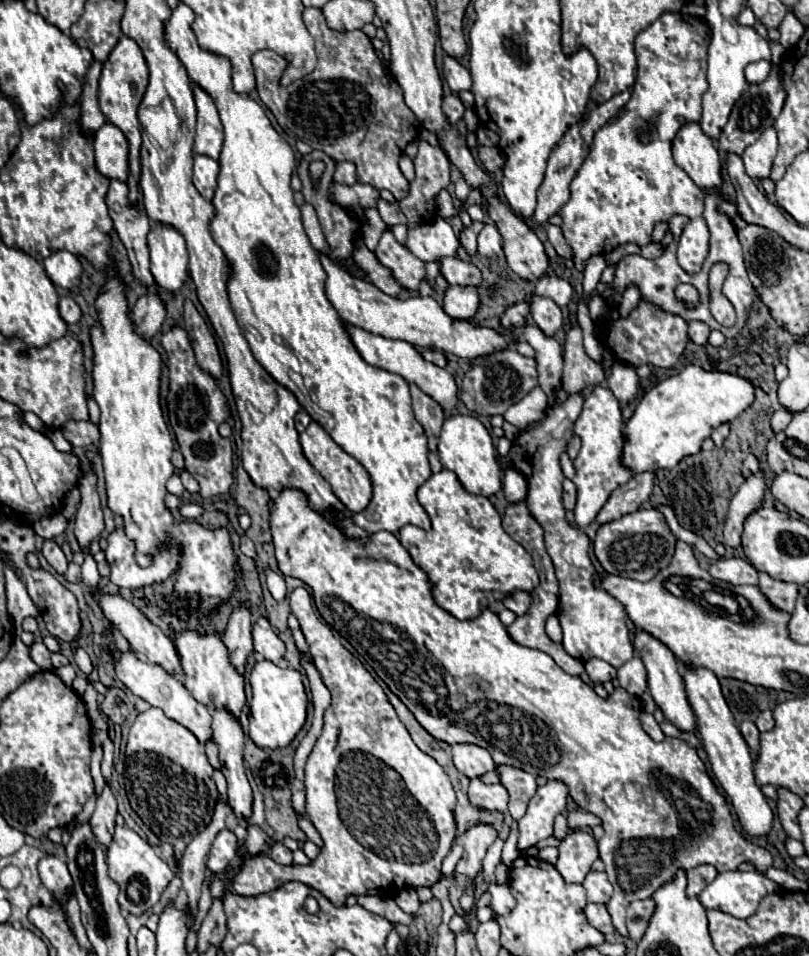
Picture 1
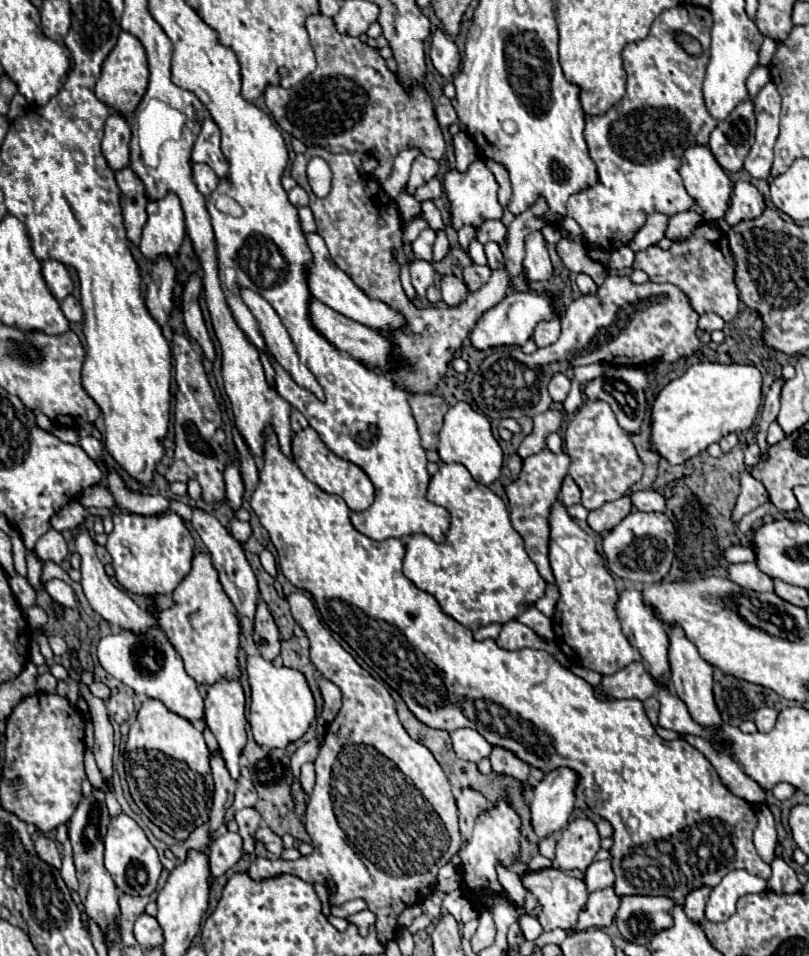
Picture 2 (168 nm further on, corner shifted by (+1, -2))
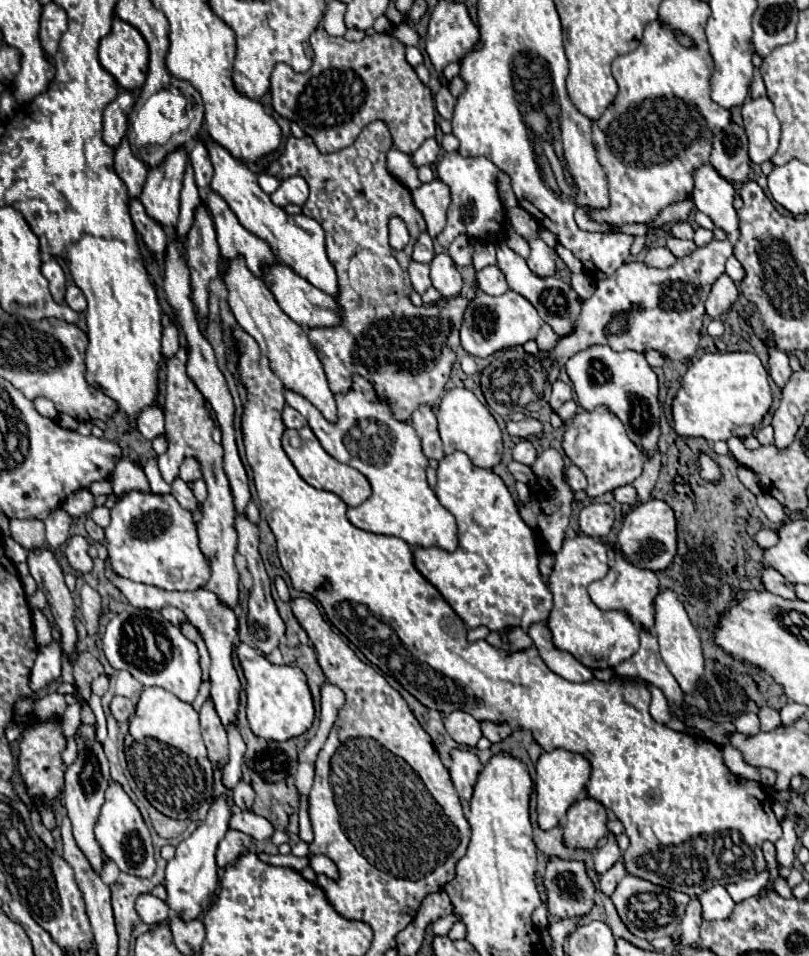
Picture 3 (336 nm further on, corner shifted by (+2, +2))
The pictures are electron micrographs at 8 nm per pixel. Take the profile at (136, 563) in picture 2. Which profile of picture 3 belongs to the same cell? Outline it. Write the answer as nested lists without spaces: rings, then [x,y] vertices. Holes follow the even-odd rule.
[[[132,491],[120,497],[112,509],[112,523],[106,527],[106,547],[112,571],[130,581],[156,585],[168,591],[194,591],[210,579],[210,565],[198,549],[198,533],[192,513],[182,509],[172,495]]]

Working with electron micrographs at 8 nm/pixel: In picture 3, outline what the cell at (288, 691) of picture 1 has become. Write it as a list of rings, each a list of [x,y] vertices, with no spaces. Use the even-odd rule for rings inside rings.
[[[240,643],[238,659],[246,677],[246,715],[252,733],[268,741],[288,741],[310,729],[314,721],[314,701],[302,669],[290,665],[272,665],[258,649]]]

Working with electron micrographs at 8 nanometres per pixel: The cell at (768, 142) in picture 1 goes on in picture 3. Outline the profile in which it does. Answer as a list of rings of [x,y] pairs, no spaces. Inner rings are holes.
[[[768,97],[746,99],[742,107],[744,127],[748,133],[748,155],[752,163],[762,165],[770,161],[780,141],[780,121],[774,115],[774,105]]]

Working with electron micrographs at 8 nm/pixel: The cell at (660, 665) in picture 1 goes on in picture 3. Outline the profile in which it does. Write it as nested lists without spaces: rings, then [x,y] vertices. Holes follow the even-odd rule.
[[[616,551],[616,565],[608,571],[608,575],[602,581],[596,581],[588,587],[588,593],[592,601],[602,611],[624,611],[630,615],[630,619],[640,627],[652,631],[652,601],[658,593],[658,579],[652,571],[644,571],[634,567],[632,563],[624,561],[624,557]]]

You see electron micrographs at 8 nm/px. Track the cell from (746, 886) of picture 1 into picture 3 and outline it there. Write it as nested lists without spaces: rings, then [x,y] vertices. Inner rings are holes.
[[[714,885],[712,889],[704,891],[700,895],[700,903],[702,903],[702,917],[706,921],[726,919],[734,909],[734,901],[730,899],[730,895],[722,885]]]

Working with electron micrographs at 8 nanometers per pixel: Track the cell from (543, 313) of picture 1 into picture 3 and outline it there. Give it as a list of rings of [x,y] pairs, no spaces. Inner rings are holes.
[[[542,325],[540,331],[538,331],[538,335],[536,335],[536,343],[538,343],[538,347],[540,347],[542,351],[552,349],[554,343],[556,343],[556,339],[558,339],[558,335],[554,333],[554,329],[552,329],[550,325]]]

